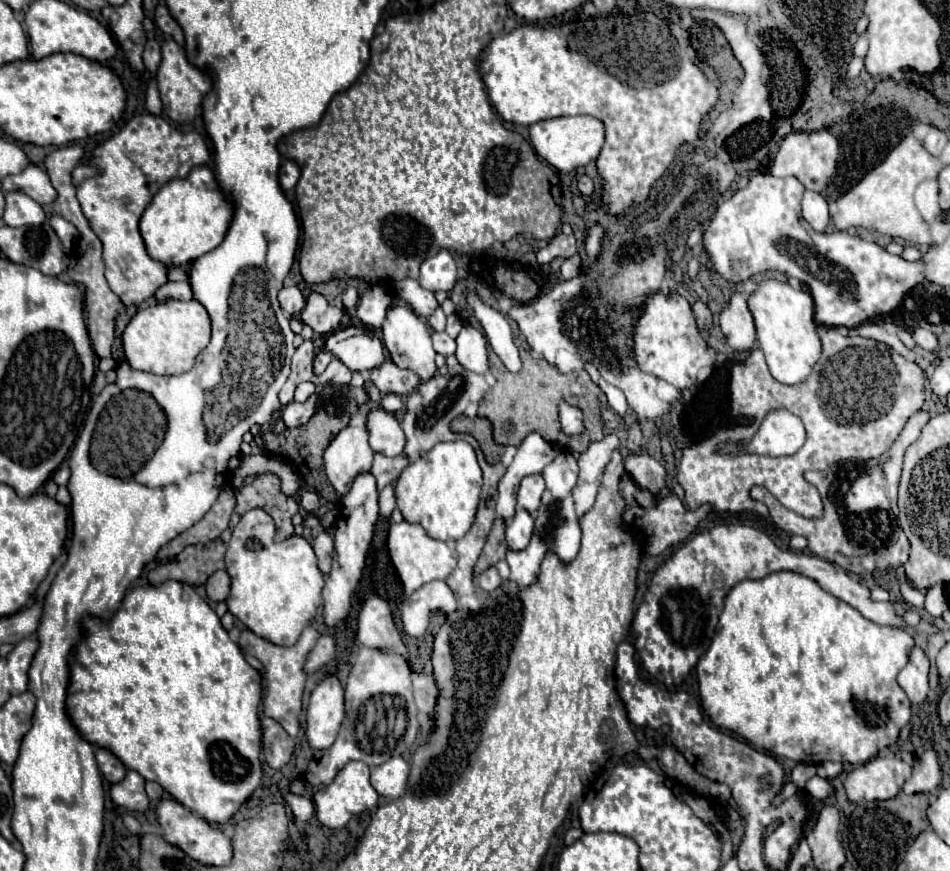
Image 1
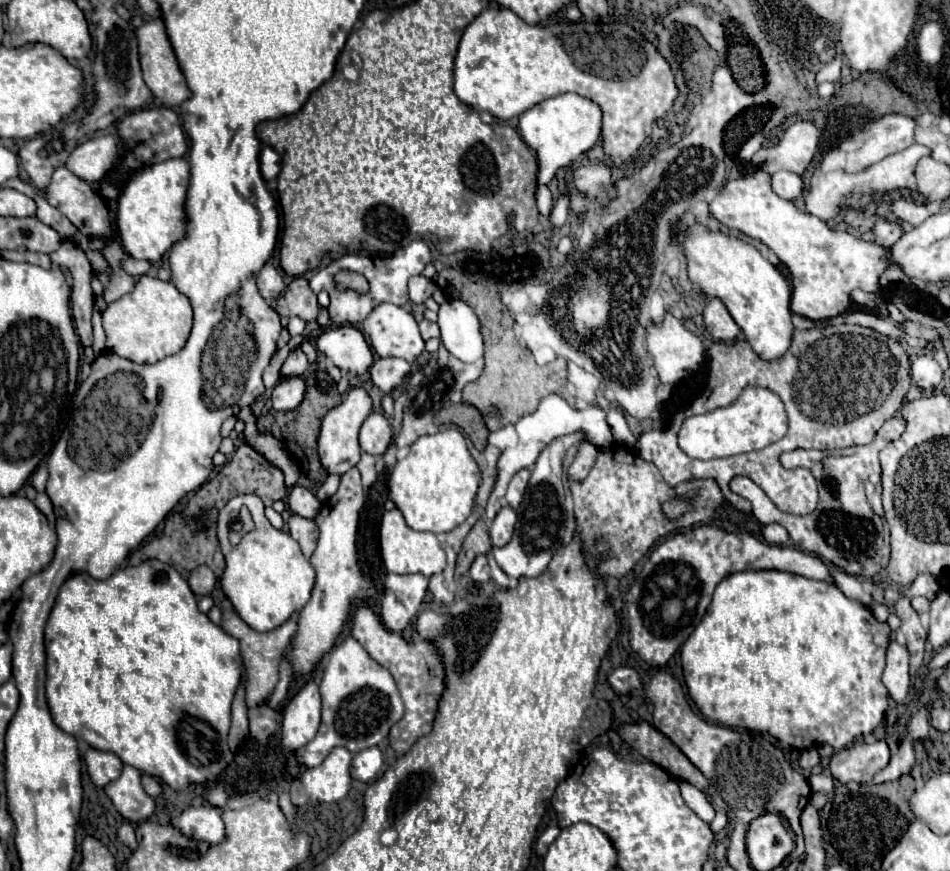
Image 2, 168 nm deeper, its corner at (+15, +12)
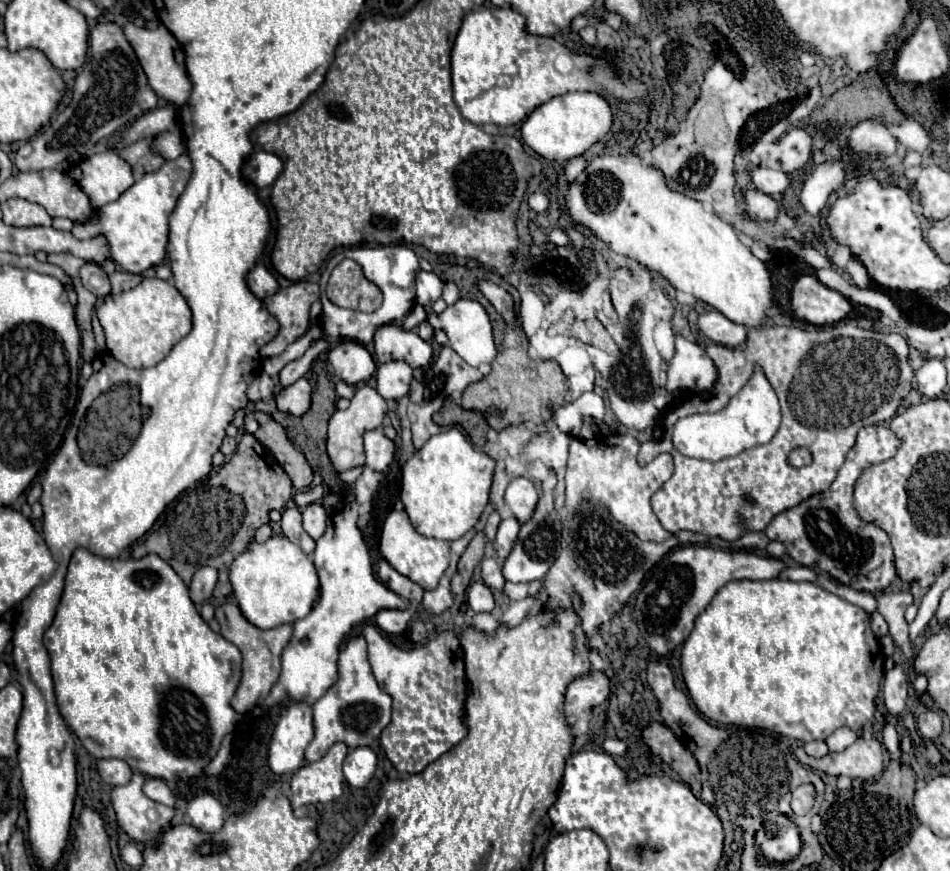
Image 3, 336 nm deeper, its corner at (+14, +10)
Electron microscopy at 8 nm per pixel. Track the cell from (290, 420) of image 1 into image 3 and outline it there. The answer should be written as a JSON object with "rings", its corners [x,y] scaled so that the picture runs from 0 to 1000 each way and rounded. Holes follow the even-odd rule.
{"rings":[[[316,434],[307,443],[297,445],[297,450],[291,455],[293,471],[307,478],[318,478],[326,468],[326,452],[328,452],[326,439],[322,434]]]}

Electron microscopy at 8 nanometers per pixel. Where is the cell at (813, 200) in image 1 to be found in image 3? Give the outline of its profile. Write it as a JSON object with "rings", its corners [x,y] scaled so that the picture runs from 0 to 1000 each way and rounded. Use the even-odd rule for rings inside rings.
{"rings":[[[794,193],[789,197],[789,204],[798,218],[802,218],[811,225],[821,225],[832,214],[832,207],[825,197],[811,195],[811,193]]]}

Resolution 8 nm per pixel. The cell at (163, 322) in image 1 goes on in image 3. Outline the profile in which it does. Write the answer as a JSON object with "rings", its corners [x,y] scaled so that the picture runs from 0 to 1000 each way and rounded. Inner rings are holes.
{"rings":[[[152,319],[143,331],[133,333],[122,340],[112,340],[109,349],[103,354],[103,367],[112,381],[112,397],[116,406],[135,423],[158,423],[179,406],[183,395],[187,395],[202,379],[202,358],[194,340],[175,321]]]}

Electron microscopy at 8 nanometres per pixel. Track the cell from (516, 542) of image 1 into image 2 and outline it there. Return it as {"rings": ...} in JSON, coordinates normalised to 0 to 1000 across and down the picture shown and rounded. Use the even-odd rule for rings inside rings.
{"rings":[[[529,581],[529,583],[525,586],[525,590],[521,592],[519,602],[517,602],[517,611],[515,611],[515,613],[517,613],[519,627],[532,627],[532,625],[538,620],[542,599],[544,599],[544,592],[542,592],[540,583]]]}

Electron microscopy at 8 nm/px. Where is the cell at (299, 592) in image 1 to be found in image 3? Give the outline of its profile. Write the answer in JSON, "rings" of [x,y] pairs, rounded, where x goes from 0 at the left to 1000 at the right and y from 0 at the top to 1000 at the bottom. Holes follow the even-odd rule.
{"rings":[[[293,615],[282,618],[280,622],[265,620],[242,650],[242,670],[257,710],[276,723],[312,714],[326,703],[335,687],[329,636],[318,634],[303,618]]]}

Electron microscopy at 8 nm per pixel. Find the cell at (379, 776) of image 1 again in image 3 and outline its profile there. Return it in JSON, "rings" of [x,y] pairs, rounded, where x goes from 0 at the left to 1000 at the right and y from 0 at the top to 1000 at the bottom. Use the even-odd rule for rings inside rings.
{"rings":[[[373,859],[371,863],[366,863],[362,873],[364,898],[373,905],[385,902],[394,891],[396,877],[398,877],[398,870],[389,859]]]}

